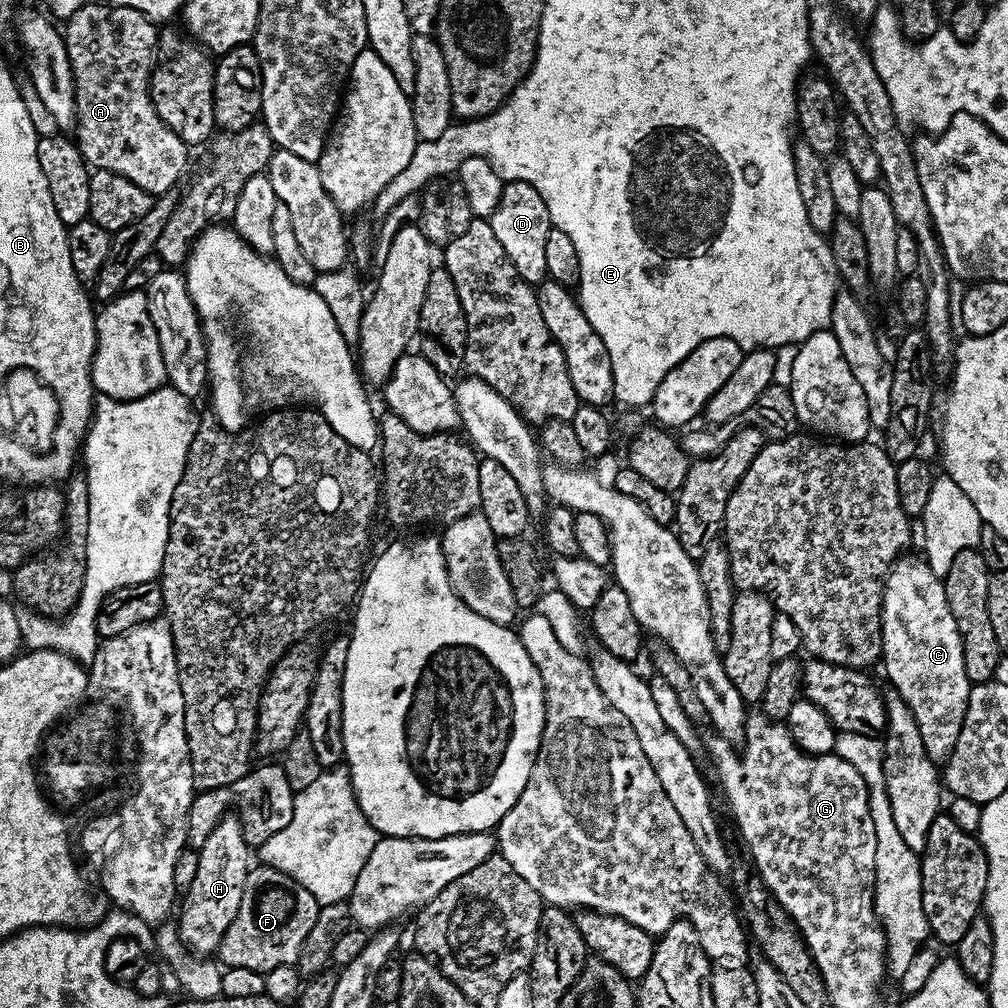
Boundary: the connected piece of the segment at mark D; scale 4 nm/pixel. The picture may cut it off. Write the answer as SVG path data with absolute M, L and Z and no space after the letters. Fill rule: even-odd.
M507 181L502 190L502 198L492 211L490 223L498 242L502 242L502 250L506 250L506 258L514 262L514 270L518 270L527 284L543 284L548 279L546 238L552 229L552 219L550 210L546 210L546 202L542 202L542 194L538 194L530 182Z

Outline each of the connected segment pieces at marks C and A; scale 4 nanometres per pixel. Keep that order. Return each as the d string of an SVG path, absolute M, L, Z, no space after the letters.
M905 554L896 561L893 569L884 579L884 597L882 598L882 607L880 607L880 655L884 672L888 675L888 680L893 684L895 695L900 696L906 702L908 709L914 714L914 722L918 724L918 734L922 734L922 746L926 746L926 754L937 762L947 760L948 756L954 750L954 742L958 742L958 734L962 730L962 722L966 714L966 706L970 698L972 681L966 674L966 662L962 658L962 638L958 634L958 626L954 622L954 614L950 614L950 602L946 602L946 590L944 581L934 574L934 571L928 565L927 559Z
M86 2L73 16L67 17L66 24L68 24L68 28L65 27L63 29L64 45L68 51L70 66L74 74L74 82L76 83L76 127L74 129L74 139L76 145L80 148L80 153L84 155L85 162L93 169L105 168L114 174L122 174L122 178L130 178L130 182L142 186L142 190L151 192L153 197L159 198L164 193L173 191L177 187L175 184L179 182L180 175L183 174L184 167L188 164L189 149L176 137L174 130L170 130L166 126L166 122L162 122L162 118L158 118L158 110L154 110L154 102L148 89L148 84L152 80L152 65L154 63L156 33L158 31L157 25L138 10L127 8L118 2L112 4L92 4L92 2Z

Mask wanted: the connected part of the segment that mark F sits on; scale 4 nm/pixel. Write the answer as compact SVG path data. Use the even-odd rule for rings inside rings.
M267 866L249 867L246 874L246 886L242 890L242 906L234 914L234 922L226 930L218 949L218 960L224 968L245 968L255 972L267 973L278 966L295 965L302 950L307 934L314 927L314 922L322 914L322 907L315 897L294 878L282 870Z

